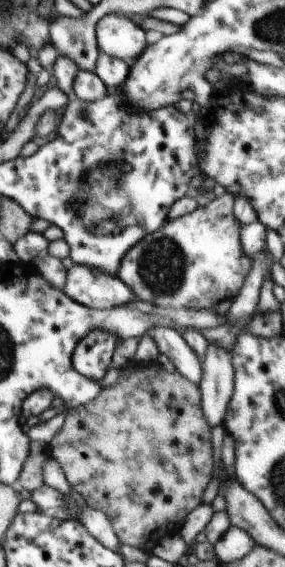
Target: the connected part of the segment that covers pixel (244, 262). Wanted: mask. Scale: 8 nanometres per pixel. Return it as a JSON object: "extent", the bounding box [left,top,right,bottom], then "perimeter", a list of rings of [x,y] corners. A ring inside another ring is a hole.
{"extent":[115,192,251,308],"perimeter":[[[224,192],[206,206],[197,206],[186,215],[168,219],[155,233],[140,238],[125,256],[115,276],[136,296],[137,300],[163,308],[213,308],[226,298],[234,299],[251,270],[251,258],[240,248],[240,224],[234,216],[234,198]]]}

